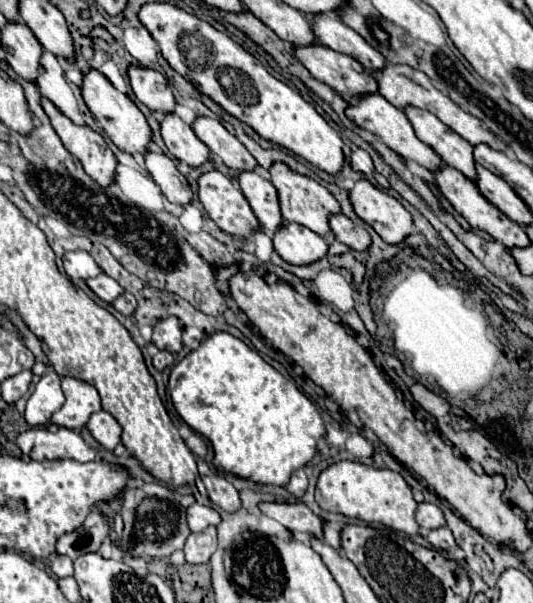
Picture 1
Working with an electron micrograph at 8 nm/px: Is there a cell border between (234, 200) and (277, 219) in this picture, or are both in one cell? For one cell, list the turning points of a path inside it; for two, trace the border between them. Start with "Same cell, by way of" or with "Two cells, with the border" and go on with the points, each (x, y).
Two cells, with the border (236, 181), (241, 192), (247, 198), (247, 202), (251, 205), (257, 220), (261, 223), (263, 230)

